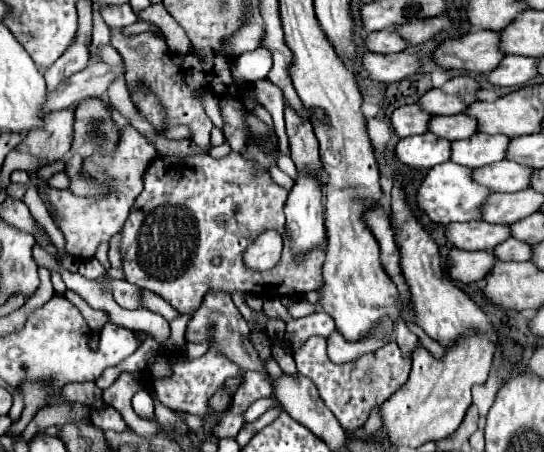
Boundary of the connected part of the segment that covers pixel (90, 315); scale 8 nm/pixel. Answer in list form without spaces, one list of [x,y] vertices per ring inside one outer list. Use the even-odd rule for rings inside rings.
[[[67,290],[67,298],[81,310],[83,318],[87,320],[87,324],[91,324],[91,328],[103,328],[103,326],[109,322],[109,314],[107,314],[107,312],[97,312],[97,310],[93,310],[79,294]]]

